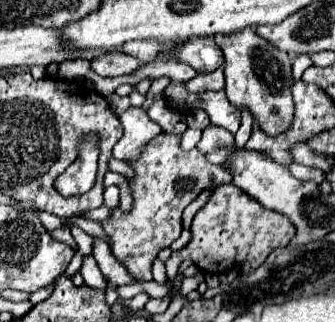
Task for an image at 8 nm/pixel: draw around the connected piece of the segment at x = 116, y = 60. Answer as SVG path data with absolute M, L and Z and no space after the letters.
M108 55L100 57L98 61L92 61L92 69L102 77L118 77L118 75L130 75L138 69L138 61L130 55Z

